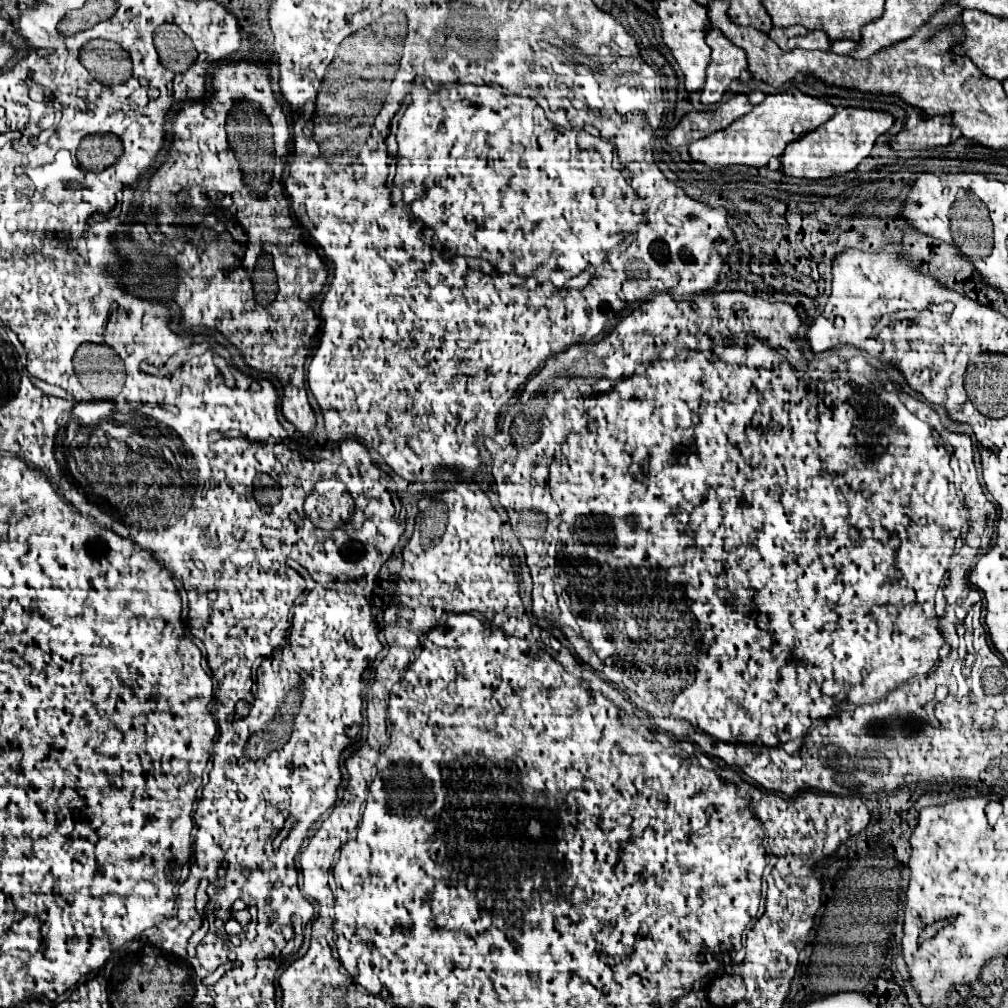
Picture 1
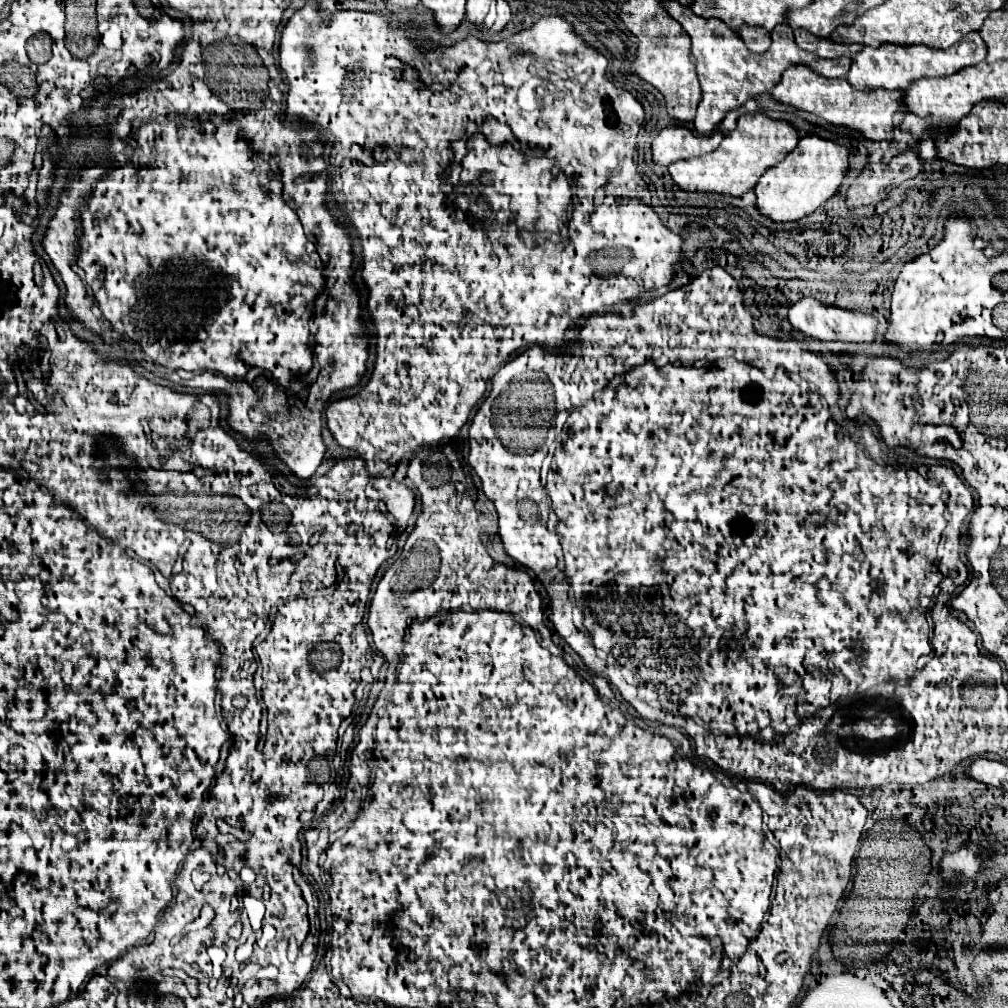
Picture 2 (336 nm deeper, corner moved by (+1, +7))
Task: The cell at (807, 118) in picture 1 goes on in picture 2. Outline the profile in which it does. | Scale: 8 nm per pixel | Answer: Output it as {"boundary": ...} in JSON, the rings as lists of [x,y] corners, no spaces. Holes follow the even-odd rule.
{"boundary":[[[746,112],[740,114],[738,124],[728,132],[722,144],[704,156],[678,160],[668,166],[672,180],[684,190],[702,190],[702,192],[724,192],[732,196],[742,196],[752,190],[758,178],[766,168],[776,166],[794,146],[798,144],[798,130],[786,120],[772,120],[764,112]]]}

